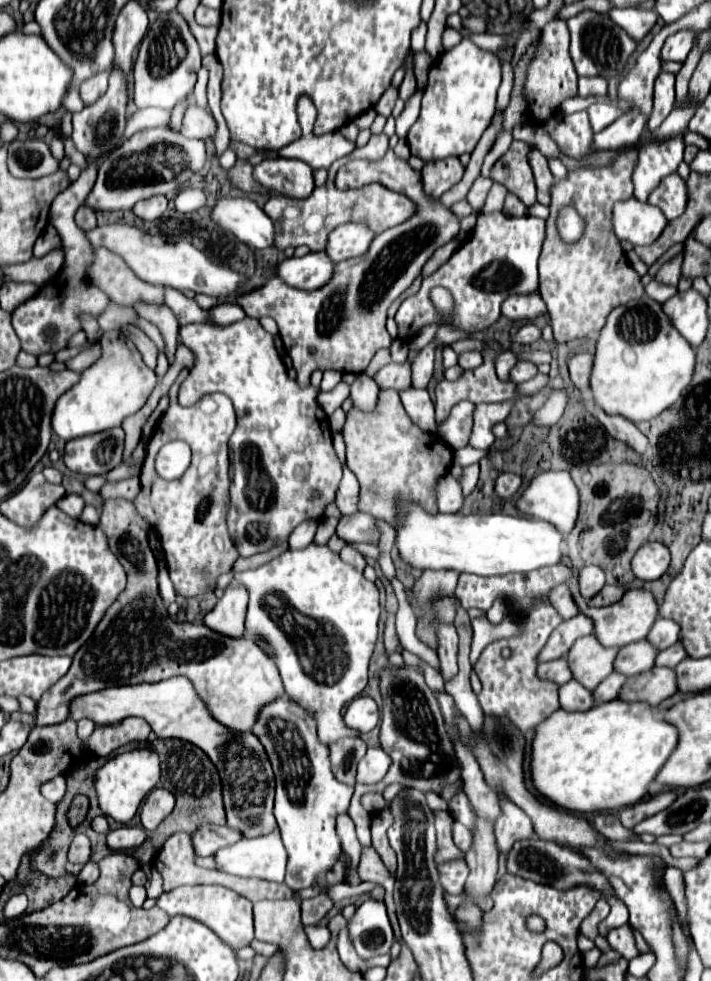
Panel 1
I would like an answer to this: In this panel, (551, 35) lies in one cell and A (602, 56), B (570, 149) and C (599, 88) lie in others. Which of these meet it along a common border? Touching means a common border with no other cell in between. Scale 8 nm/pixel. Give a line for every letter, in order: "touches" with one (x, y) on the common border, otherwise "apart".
A: touches (569, 51)
B: touches (549, 118)
C: touches (578, 85)

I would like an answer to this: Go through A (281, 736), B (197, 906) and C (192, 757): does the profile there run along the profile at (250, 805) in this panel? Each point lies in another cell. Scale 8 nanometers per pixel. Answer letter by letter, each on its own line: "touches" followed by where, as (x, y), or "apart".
A: touches (272, 773)
B: apart
C: touches (211, 762)

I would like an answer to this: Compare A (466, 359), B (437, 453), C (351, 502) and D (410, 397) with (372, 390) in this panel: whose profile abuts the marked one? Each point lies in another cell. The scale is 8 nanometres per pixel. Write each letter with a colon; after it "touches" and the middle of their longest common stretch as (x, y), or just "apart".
A: apart
B: touches (372, 408)
C: apart
D: apart

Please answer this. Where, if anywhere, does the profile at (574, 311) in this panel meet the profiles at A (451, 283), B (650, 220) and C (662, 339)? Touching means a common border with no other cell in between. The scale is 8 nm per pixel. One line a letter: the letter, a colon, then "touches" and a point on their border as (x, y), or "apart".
A: touches (540, 254)
B: touches (611, 216)
C: touches (618, 306)

